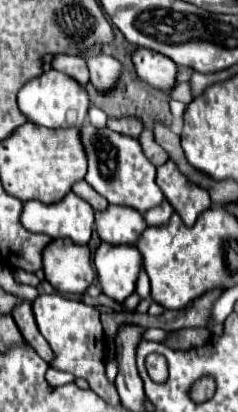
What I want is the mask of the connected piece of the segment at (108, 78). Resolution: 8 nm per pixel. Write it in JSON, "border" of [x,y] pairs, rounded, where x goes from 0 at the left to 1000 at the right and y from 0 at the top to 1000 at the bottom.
{"border":[[[391,121],[366,126],[357,146],[366,146],[366,165],[382,175],[391,209],[416,223],[458,223],[492,204],[492,194],[500,194],[508,155],[475,136],[433,131],[424,121],[416,126],[391,126]]]}

